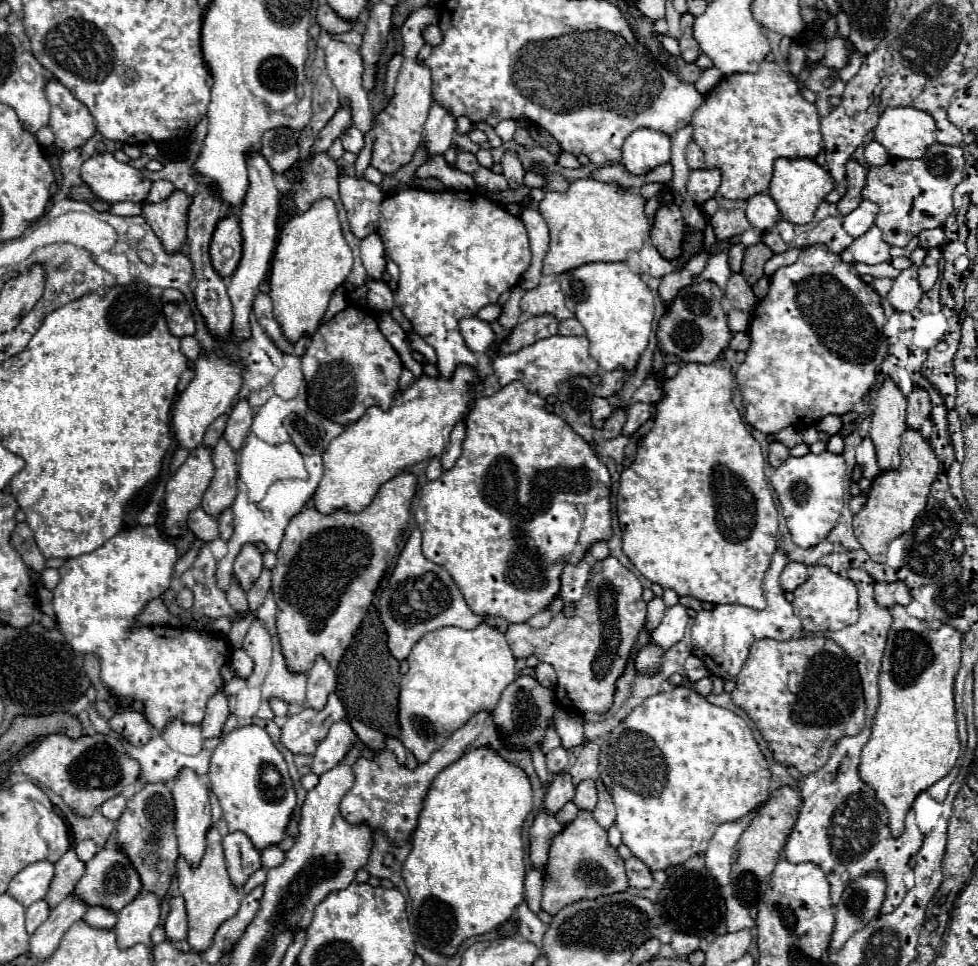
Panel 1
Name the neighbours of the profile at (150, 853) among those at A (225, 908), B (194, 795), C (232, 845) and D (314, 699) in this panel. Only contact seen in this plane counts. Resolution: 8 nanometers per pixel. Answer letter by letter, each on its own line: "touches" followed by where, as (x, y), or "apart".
A: touches (175, 867)
B: touches (174, 820)
C: apart
D: apart

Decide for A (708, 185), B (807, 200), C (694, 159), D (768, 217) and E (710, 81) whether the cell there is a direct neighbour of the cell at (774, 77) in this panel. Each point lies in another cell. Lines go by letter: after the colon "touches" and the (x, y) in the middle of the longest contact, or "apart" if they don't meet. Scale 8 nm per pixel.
A: touches (720, 177)
B: touches (786, 158)
C: touches (702, 152)
D: touches (757, 194)
E: touches (716, 85)

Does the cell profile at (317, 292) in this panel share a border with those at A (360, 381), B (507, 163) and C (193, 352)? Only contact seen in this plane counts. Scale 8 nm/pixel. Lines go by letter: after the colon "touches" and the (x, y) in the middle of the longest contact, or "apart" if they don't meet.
A: touches (316, 330)
B: apart
C: apart

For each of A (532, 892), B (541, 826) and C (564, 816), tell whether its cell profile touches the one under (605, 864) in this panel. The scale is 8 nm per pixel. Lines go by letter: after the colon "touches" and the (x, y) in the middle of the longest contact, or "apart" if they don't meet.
A: touches (542, 889)
B: touches (549, 847)
C: touches (573, 818)

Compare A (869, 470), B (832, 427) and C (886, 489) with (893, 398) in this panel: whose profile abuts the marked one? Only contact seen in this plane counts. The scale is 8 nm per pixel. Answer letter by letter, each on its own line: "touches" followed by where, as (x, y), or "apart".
A: touches (875, 453)
B: apart
C: touches (899, 454)

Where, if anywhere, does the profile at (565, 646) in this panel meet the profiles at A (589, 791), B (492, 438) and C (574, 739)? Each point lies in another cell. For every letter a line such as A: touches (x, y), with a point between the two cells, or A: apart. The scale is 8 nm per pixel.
A: apart
B: touches (518, 622)
C: touches (570, 710)

